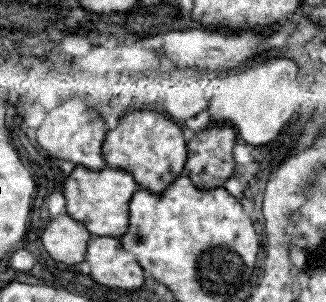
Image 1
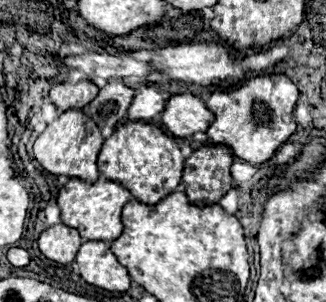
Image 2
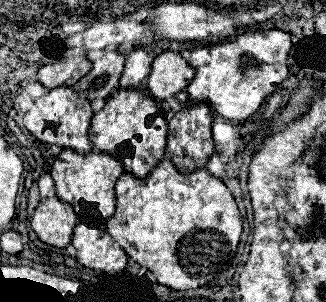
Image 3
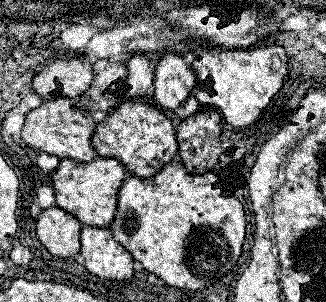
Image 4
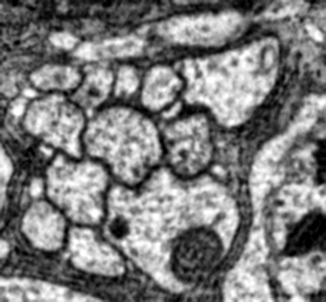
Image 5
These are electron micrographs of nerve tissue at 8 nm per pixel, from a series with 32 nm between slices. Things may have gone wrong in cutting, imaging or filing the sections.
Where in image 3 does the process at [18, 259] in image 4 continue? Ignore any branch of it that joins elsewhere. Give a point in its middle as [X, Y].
[11, 241]

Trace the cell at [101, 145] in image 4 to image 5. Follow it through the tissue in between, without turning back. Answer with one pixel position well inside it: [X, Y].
[129, 144]

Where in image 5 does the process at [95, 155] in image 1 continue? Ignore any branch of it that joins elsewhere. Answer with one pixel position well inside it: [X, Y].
[55, 122]

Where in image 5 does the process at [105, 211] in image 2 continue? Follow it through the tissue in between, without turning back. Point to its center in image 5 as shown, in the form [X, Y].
[77, 189]

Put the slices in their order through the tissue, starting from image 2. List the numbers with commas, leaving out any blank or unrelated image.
2, 3, 1, 5, 4

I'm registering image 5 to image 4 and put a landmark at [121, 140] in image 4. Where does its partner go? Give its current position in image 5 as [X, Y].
[107, 140]

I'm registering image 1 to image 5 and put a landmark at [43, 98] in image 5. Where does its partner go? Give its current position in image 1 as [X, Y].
[63, 105]

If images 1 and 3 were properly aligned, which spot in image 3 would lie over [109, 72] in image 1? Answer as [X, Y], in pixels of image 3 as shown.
[110, 45]

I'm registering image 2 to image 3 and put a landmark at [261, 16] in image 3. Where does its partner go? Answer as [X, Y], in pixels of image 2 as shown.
[273, 58]

